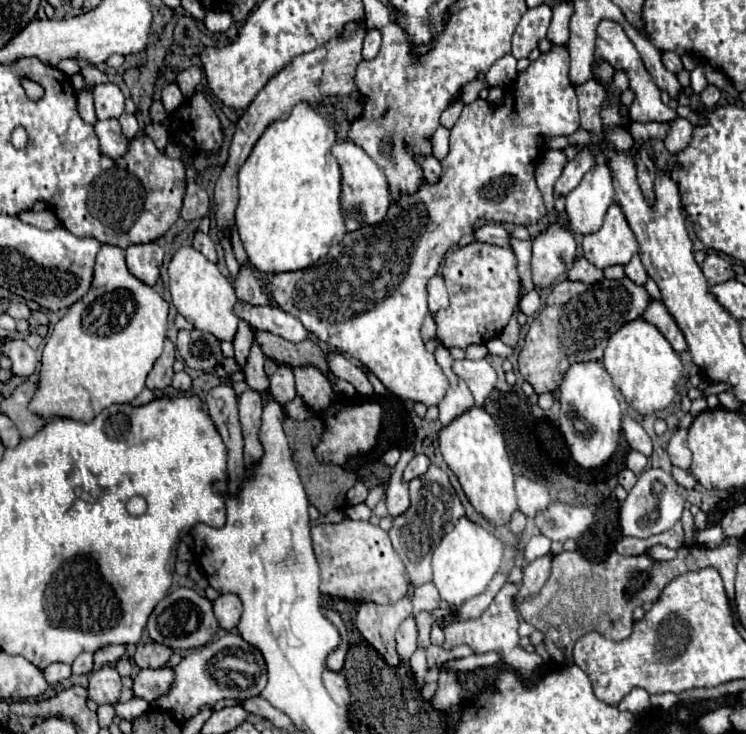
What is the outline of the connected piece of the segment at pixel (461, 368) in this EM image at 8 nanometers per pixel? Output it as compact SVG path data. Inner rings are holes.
M462 359L462 361L454 361L454 373L466 381L468 389L474 395L474 401L478 407L484 405L486 397L494 391L496 385L496 371L490 365L488 359L480 359L480 361L470 361L470 359Z

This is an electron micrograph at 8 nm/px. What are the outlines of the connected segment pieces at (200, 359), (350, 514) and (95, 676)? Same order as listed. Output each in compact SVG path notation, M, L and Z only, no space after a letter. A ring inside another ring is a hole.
M200 329L180 331L176 349L182 355L184 363L196 371L206 371L206 373L214 371L214 367L220 365L220 361L224 359L220 341L214 335Z
M360 503L360 505L350 505L350 507L346 507L344 515L346 515L348 519L370 519L372 511L366 507L366 503Z
M104 665L90 675L88 695L96 705L116 705L122 689L122 677L114 667Z

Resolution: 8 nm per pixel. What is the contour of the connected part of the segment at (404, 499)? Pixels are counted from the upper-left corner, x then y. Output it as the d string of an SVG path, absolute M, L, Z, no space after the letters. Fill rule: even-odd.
M412 449L402 451L400 461L392 469L392 479L390 479L390 485L388 485L388 491L386 491L386 505L388 505L388 511L390 511L392 517L398 517L404 511L408 511L410 497L408 497L408 485L402 481L402 471L412 457L414 457Z

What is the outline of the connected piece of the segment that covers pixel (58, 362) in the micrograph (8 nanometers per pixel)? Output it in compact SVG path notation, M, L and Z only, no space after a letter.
M104 245L96 257L94 281L88 295L74 303L66 315L56 323L42 353L42 369L38 391L30 409L38 415L60 415L68 419L92 421L98 413L116 403L132 403L146 385L156 359L162 355L164 339L168 335L168 309L170 303L150 285L136 279L124 261L124 249Z

